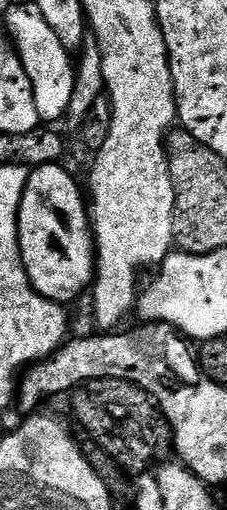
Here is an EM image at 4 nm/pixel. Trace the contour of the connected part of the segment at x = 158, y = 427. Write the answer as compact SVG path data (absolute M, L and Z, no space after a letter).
M110 378L109 380L105 381L104 379L96 379L95 381L84 381L81 385L77 386L73 390L72 398L74 397L74 417L76 420L79 421L80 424L82 424L82 429L84 432L87 433L88 436L91 437L93 444L97 446L97 448L103 449L105 453L110 454L111 457L114 458L115 462L123 470L129 471L129 469L142 469L138 471L146 471L149 469L146 469L149 467L150 464L153 466L155 462L159 460L157 459L158 456L161 455L161 453L170 453L172 449L172 434L170 432L170 425L166 422L166 417L164 414L162 414L161 409L158 408L155 400L153 397L150 396L150 394L145 393L142 388L140 388L138 385L133 385L130 381L120 381L116 380L114 378Z

